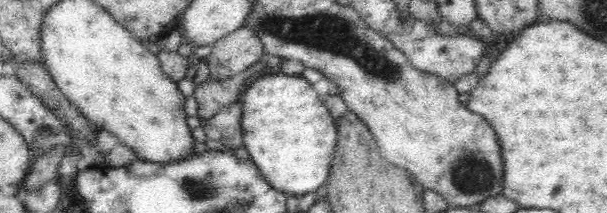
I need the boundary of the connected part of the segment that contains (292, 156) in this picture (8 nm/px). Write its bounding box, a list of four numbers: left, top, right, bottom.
[241,72,337,196]

